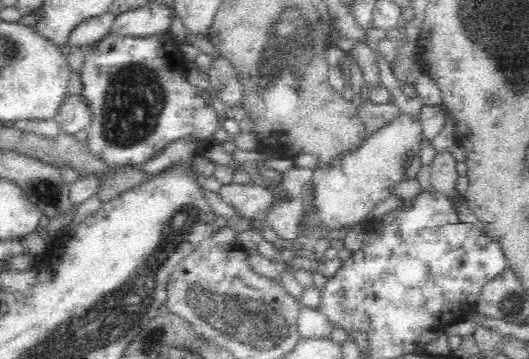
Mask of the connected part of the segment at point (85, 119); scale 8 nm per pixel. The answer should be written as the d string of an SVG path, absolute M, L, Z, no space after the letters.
M65 95L54 119L61 134L75 134L86 129L91 122L88 106L80 95Z

